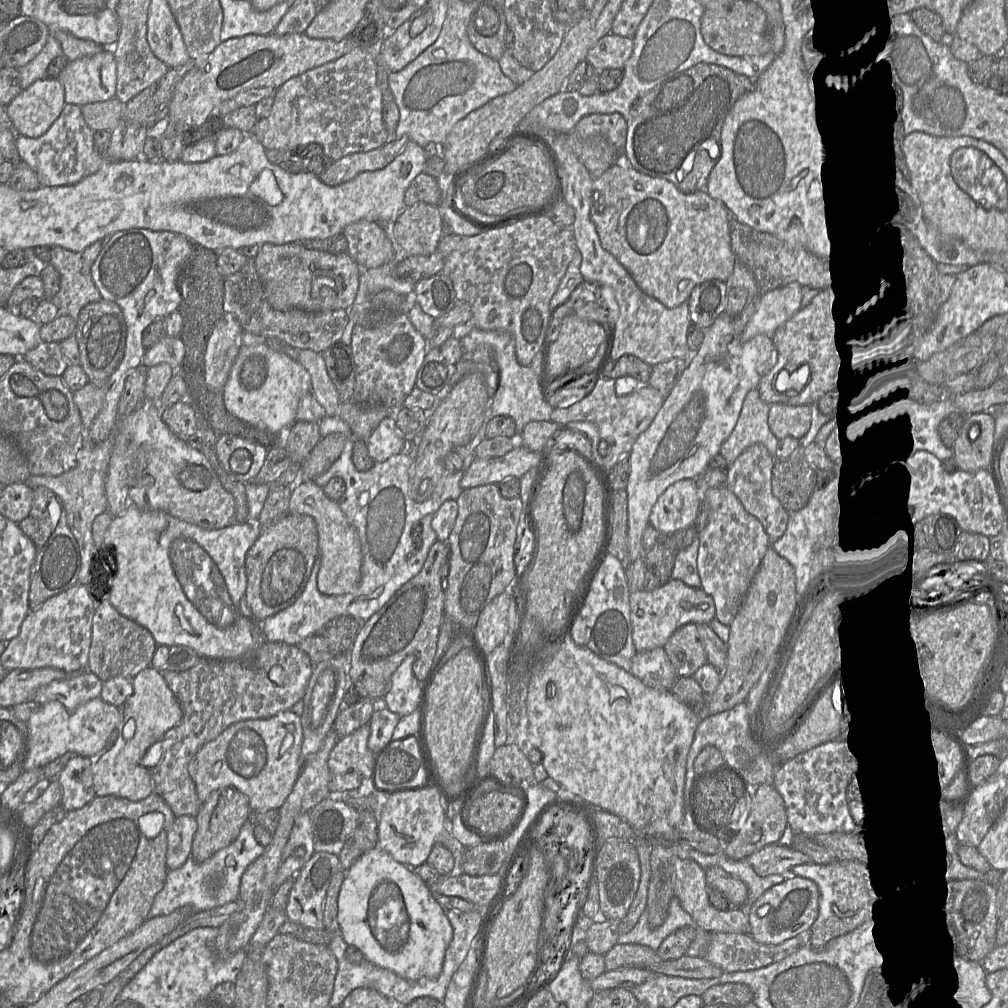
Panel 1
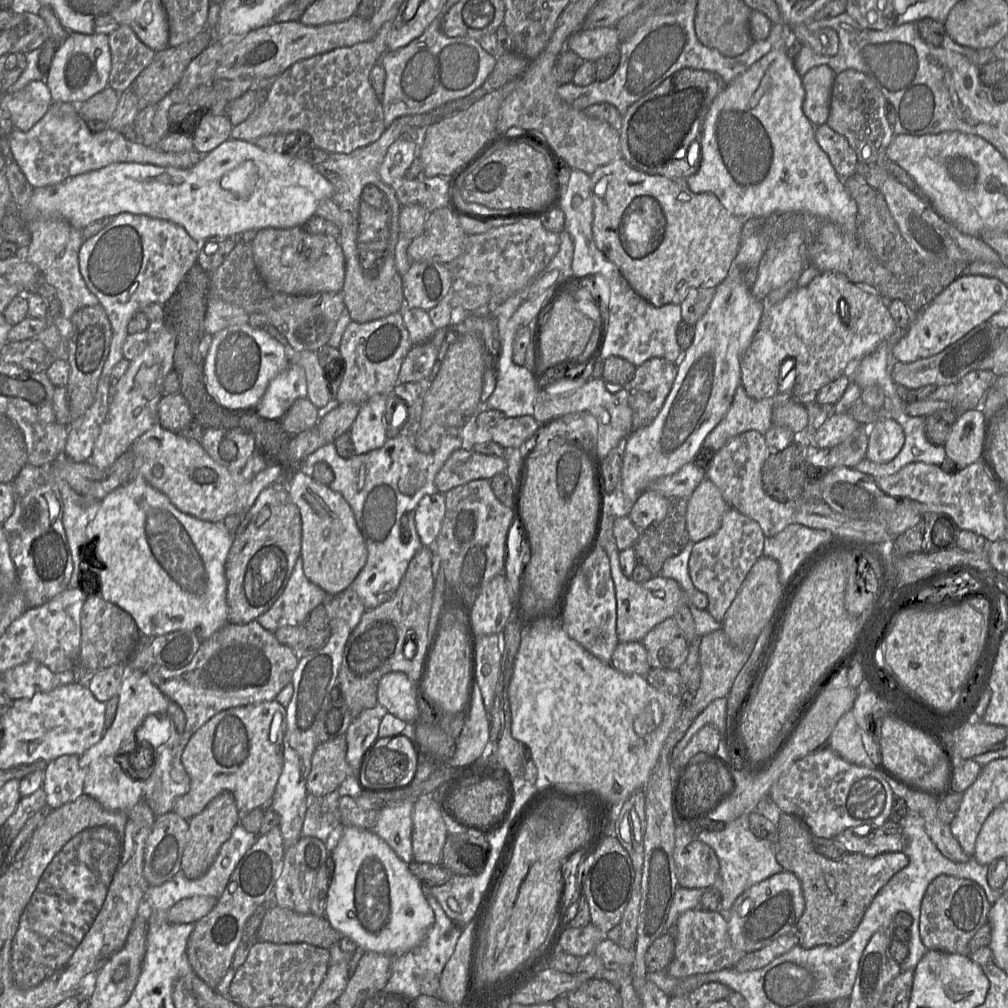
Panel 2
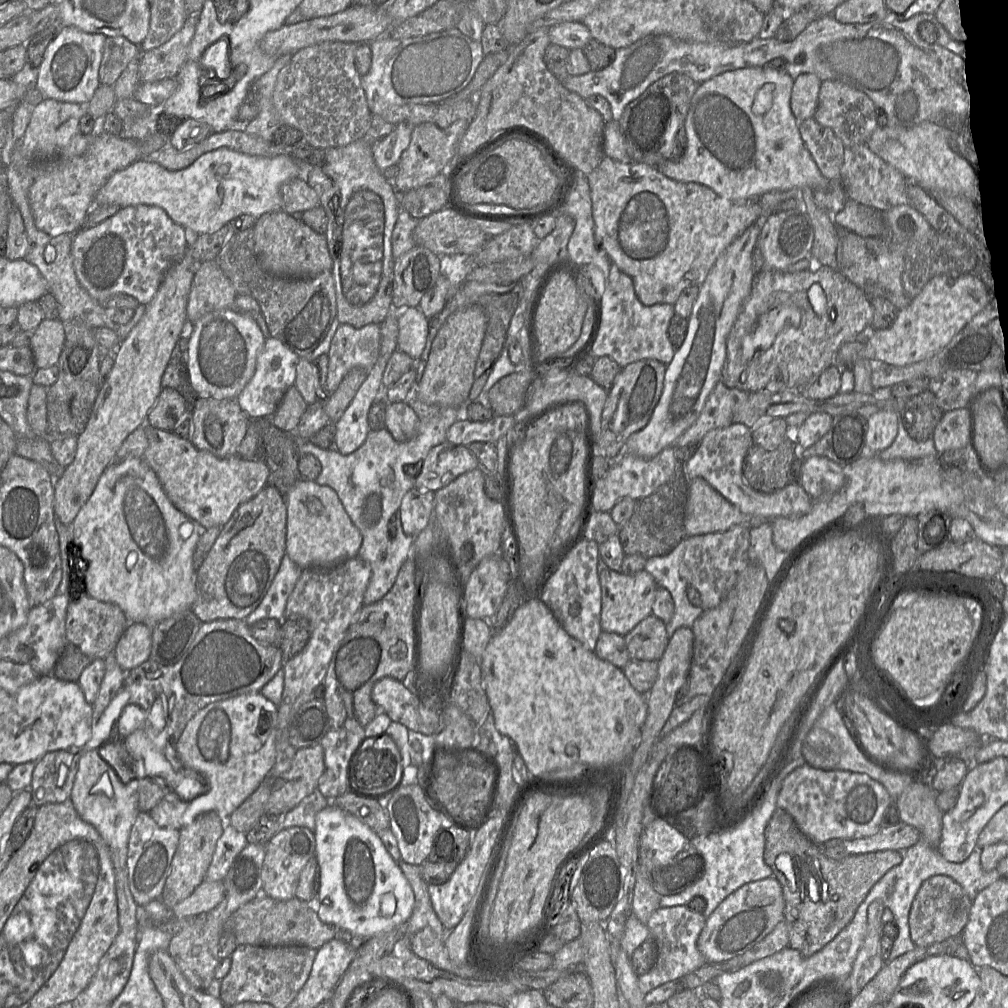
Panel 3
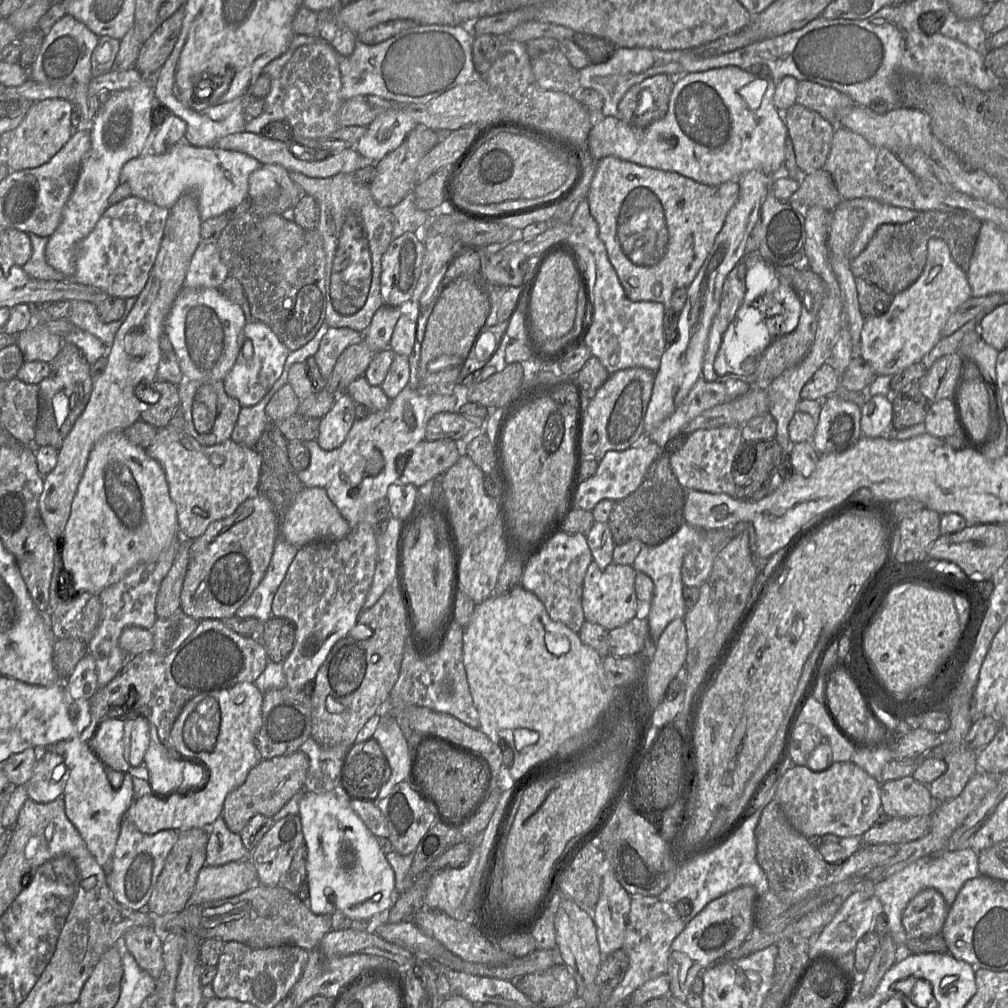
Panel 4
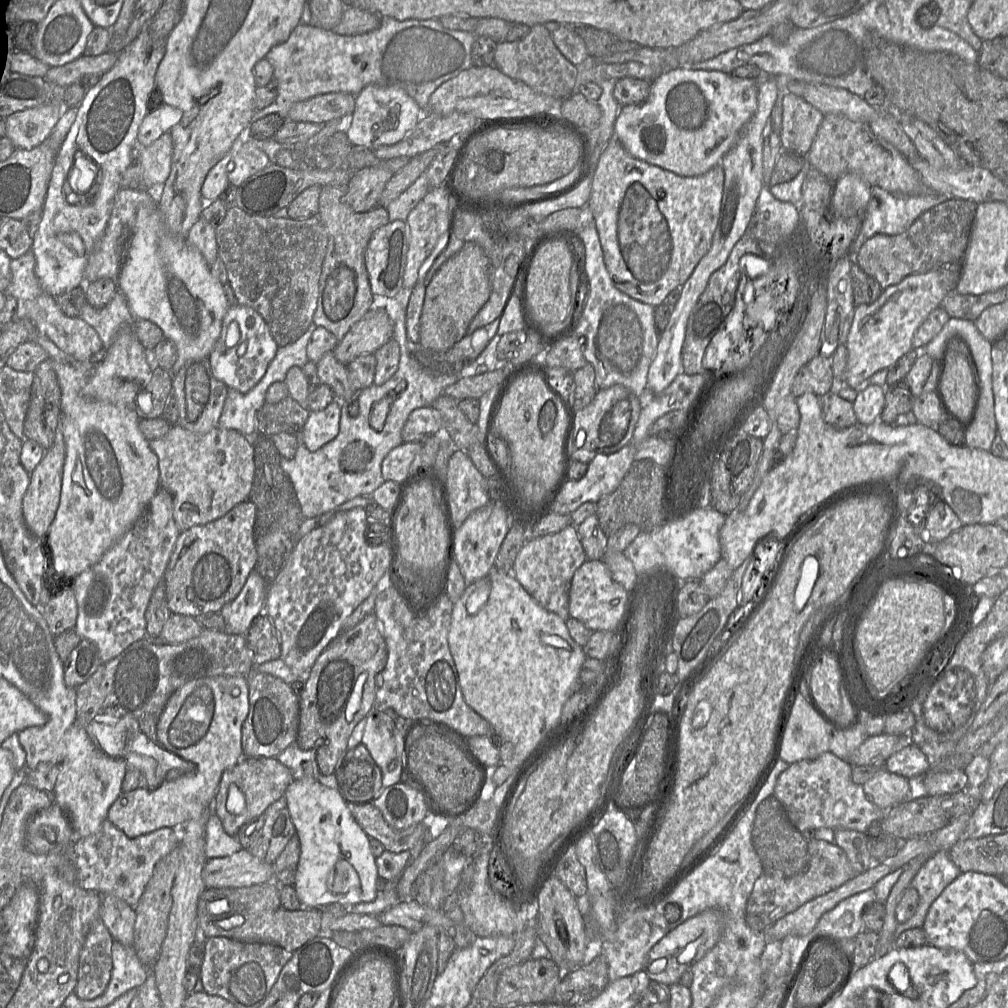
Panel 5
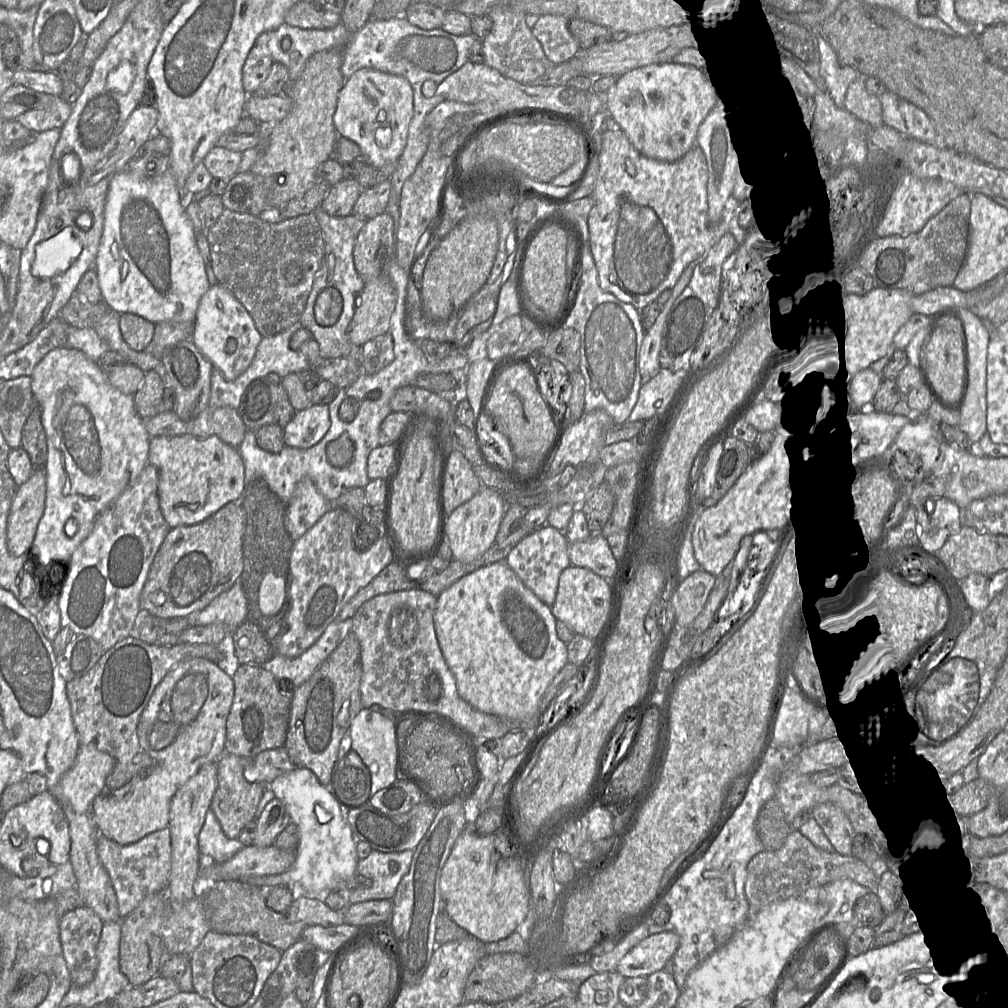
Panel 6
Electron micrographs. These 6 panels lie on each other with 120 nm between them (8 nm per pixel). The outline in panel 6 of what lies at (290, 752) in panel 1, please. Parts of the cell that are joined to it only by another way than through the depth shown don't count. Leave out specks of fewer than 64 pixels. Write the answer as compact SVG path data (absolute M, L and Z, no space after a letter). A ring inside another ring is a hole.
M193 658L173 668L159 683L141 714L137 736L140 746L154 760L146 776L137 776L116 790L98 795L91 808L99 833L120 845L135 843L152 832L169 826L169 810L176 791L197 774L202 765L217 762L225 753L226 722L234 698L234 681L216 663Z

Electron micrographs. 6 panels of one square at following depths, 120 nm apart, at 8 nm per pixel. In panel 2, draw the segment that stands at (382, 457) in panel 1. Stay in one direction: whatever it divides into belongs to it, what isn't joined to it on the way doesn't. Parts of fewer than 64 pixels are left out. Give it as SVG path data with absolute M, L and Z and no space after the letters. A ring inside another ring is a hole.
M376 395L359 405L358 414L349 430L356 455L384 445L388 436L384 425L387 396Z

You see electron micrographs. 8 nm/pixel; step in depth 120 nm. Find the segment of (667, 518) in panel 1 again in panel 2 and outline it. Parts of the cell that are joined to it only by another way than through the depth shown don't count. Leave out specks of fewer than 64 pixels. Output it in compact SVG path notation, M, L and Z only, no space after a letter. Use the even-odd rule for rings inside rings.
M646 490L635 502L628 517L639 530L643 530L652 523L663 520L671 504L672 501L663 495Z

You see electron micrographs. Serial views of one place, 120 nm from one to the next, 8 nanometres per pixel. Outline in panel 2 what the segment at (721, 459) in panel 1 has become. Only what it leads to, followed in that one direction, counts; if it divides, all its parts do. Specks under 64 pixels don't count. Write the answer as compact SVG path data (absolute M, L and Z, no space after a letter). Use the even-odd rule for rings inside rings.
M740 385L734 394L731 406L723 419L706 436L692 463L706 469L714 455L731 438L754 430L764 436L773 425L772 410L777 401L756 400Z

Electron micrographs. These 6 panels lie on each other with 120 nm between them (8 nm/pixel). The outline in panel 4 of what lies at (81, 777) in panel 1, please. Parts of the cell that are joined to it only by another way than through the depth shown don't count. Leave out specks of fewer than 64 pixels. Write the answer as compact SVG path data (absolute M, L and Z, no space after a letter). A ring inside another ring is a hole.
M51 750L42 751L26 784L28 798L38 803L61 798L68 777L64 756Z

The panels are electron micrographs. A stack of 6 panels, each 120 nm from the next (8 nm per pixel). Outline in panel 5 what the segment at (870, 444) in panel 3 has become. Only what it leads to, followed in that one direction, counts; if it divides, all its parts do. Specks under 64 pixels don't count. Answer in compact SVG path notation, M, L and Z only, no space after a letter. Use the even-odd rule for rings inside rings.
M866 384L858 390L858 395L852 403L858 423L869 425L879 421L880 413L884 407L887 387Z

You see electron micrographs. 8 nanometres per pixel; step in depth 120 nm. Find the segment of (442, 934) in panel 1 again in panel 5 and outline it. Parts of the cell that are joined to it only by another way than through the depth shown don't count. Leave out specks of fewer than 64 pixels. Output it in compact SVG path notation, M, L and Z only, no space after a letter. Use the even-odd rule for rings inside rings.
M301 778L289 784L284 797L301 842L300 859L293 885L301 903L309 909L317 909L325 908L332 903L354 905L374 901L378 893L379 879L376 857L371 851L368 835L353 817L348 807L349 803L340 791L314 778Z

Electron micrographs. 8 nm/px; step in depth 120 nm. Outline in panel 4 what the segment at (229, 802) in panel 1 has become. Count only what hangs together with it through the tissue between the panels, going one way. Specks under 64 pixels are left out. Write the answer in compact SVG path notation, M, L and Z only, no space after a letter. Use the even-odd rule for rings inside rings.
M192 828L179 832L147 903L148 912L154 915L178 913L189 904L199 871L206 862L208 840L209 830L206 828Z

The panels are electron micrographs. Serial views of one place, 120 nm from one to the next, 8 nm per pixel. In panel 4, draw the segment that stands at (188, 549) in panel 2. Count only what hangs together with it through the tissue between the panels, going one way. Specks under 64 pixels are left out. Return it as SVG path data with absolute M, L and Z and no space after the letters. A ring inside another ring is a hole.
M124 431L103 436L89 454L64 529L63 564L71 575L67 586L72 584L73 591L79 593L99 594L138 565L155 562L178 535L177 509L170 497L166 475L160 463L150 457L146 449L129 441Z

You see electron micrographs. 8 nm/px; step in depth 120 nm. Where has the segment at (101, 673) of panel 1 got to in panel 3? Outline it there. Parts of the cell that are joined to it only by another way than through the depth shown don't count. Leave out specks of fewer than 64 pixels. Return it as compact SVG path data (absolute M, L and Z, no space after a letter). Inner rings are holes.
M78 586L77 590L79 599L71 600L67 607L65 629L66 629L66 639L68 644L76 646L82 653L87 655L89 658L93 659L104 659L109 654L113 654L114 649L128 626L129 622L127 621L124 612L117 606L112 603L99 601L97 599L86 596L84 592L79 593L80 587Z

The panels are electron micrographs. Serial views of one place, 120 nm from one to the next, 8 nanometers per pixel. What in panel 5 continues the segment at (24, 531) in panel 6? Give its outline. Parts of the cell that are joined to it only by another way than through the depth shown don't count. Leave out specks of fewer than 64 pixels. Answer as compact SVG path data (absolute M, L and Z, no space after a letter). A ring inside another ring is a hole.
M60 425L51 449L45 452L44 458L30 475L31 483L23 499L23 515L28 529L41 541L47 541L47 535L55 519L61 497L63 466L66 457L66 446L60 433Z

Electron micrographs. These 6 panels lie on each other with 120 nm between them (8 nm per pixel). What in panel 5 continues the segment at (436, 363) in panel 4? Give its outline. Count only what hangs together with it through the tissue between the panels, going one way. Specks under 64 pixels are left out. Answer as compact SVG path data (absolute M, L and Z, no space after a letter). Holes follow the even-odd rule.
M465 243L458 253L445 261L435 272L425 289L421 316L420 341L426 349L437 352L452 352L459 341L466 337L470 322L485 305L491 292L491 265L483 250L474 243Z

